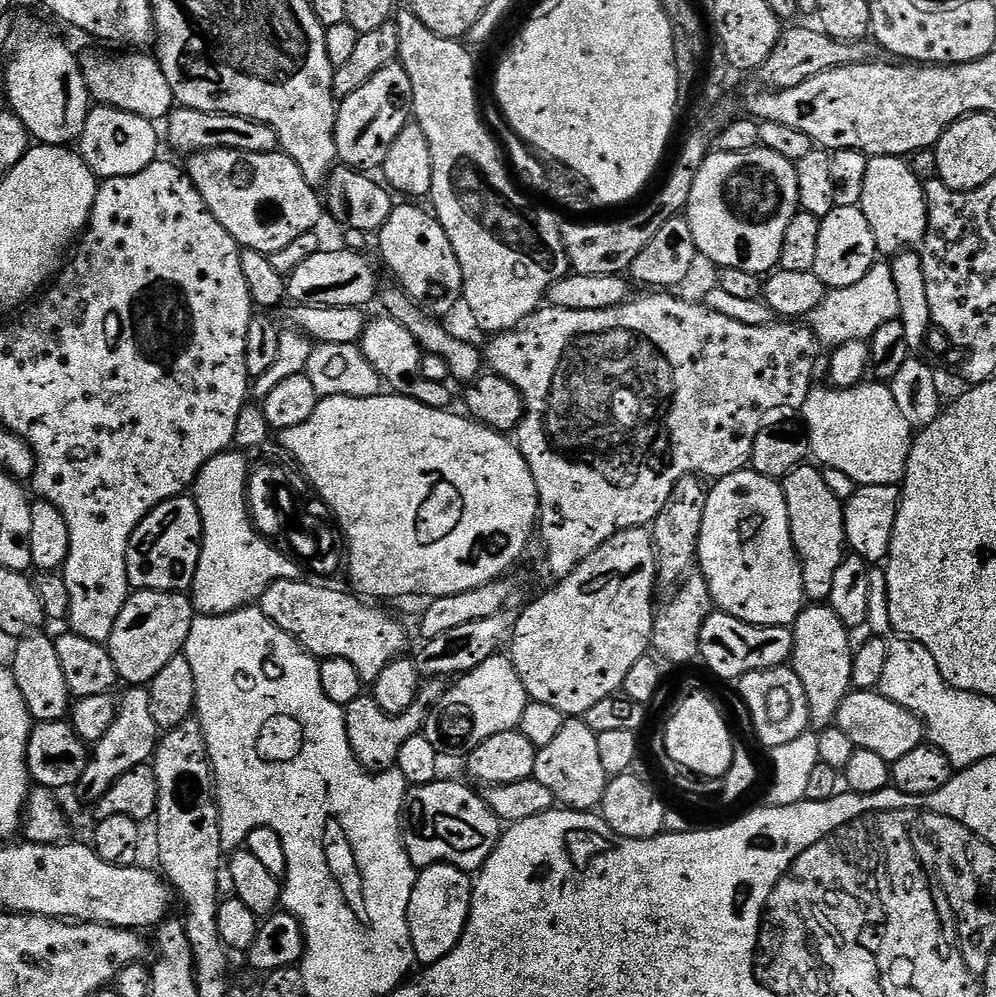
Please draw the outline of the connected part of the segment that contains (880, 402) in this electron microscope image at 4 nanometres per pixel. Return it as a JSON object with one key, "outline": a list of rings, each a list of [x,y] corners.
{"outline":[[[861,382],[854,385],[852,388],[834,388],[831,386],[825,386],[825,388],[813,387],[809,391],[808,397],[804,399],[804,406],[802,409],[802,415],[804,415],[804,424],[808,427],[806,431],[806,443],[810,449],[811,455],[814,457],[817,465],[824,468],[833,468],[834,470],[842,470],[842,474],[846,474],[846,478],[850,478],[855,482],[857,486],[863,486],[865,484],[873,484],[874,486],[882,486],[883,484],[891,484],[893,486],[899,485],[904,478],[904,468],[908,464],[908,451],[912,448],[912,442],[914,439],[914,428],[911,423],[908,422],[906,417],[903,417],[899,412],[898,406],[895,404],[895,398],[892,394],[889,385],[884,382]]]}

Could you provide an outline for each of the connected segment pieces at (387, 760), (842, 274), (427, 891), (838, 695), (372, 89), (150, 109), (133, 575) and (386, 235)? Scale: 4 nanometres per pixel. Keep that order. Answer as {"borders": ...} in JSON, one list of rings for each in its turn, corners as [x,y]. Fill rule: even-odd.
{"borders":[[[[429,679],[417,692],[414,703],[395,714],[383,712],[368,694],[362,694],[354,698],[354,702],[343,705],[345,732],[348,735],[350,750],[356,755],[356,761],[361,764],[365,772],[386,772],[396,768],[396,758],[400,748],[410,738],[423,733],[428,709],[436,703],[445,687],[443,679]]],[[[832,207],[821,219],[812,266],[812,273],[824,283],[825,289],[853,286],[866,276],[877,260],[876,239],[860,207]]],[[[432,864],[416,877],[416,884],[409,894],[407,927],[413,957],[419,963],[421,960],[421,965],[437,964],[460,941],[461,917],[465,915],[466,908],[463,903],[452,904],[452,891],[459,886],[460,876],[461,869],[453,864]]],[[[827,606],[821,608],[805,607],[798,614],[798,618],[790,625],[792,629],[792,658],[790,667],[796,672],[797,680],[801,683],[801,690],[805,694],[807,704],[807,715],[813,721],[817,720],[817,725],[828,726],[835,721],[836,711],[840,701],[844,699],[846,690],[852,685],[852,659],[854,644],[848,641],[848,632],[843,623],[838,619],[835,612]]],[[[383,75],[374,77],[366,86],[354,90],[339,101],[336,124],[332,127],[332,138],[339,163],[344,166],[364,166],[367,160],[381,155],[389,148],[410,116],[403,87],[395,88]]],[[[136,54],[101,59],[90,56],[81,63],[81,71],[84,73],[85,91],[99,105],[126,110],[153,122],[163,121],[175,105],[169,83],[153,57]]],[[[186,494],[162,501],[144,515],[128,540],[124,562],[129,589],[183,593],[192,585],[201,543],[200,515],[195,501]]],[[[397,203],[392,213],[384,219],[378,233],[380,256],[384,264],[396,275],[395,283],[404,293],[419,304],[423,311],[436,318],[444,318],[462,296],[460,269],[452,253],[442,226],[437,223],[431,211],[419,208],[419,203]]]]}

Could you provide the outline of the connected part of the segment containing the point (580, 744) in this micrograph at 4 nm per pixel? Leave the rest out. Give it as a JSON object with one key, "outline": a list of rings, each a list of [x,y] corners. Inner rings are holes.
{"outline":[[[572,718],[565,722],[562,730],[558,730],[552,742],[537,751],[533,777],[539,784],[546,786],[546,790],[550,790],[553,801],[565,808],[592,810],[604,797],[610,778],[606,770],[602,770],[596,737],[596,733],[585,726],[583,719]]]}

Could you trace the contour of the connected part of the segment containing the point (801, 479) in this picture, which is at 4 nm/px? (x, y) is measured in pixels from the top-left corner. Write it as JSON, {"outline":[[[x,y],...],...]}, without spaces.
{"outline":[[[812,462],[799,464],[783,477],[782,489],[786,498],[792,545],[796,548],[800,567],[804,570],[805,589],[817,588],[820,594],[827,594],[834,570],[846,555],[843,503],[834,498],[830,486],[826,486],[823,471]]]}

